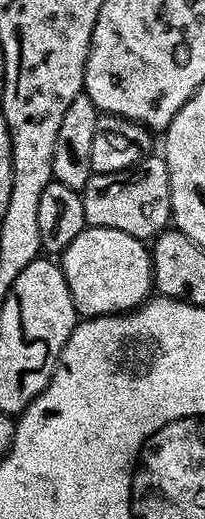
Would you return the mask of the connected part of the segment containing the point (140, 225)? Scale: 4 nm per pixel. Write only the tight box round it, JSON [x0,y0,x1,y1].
[81,154,172,242]

